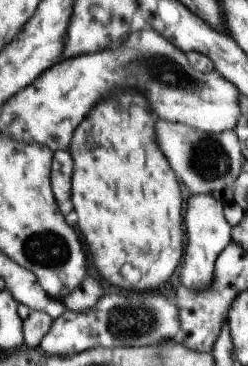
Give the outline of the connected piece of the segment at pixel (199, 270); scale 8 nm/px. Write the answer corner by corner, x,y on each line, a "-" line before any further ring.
191,194
187,199
185,213
182,214
183,224
185,224
183,262
181,262
178,275
180,284
185,288
203,290
209,286
215,259
231,241
230,226
223,218
222,205
209,194

